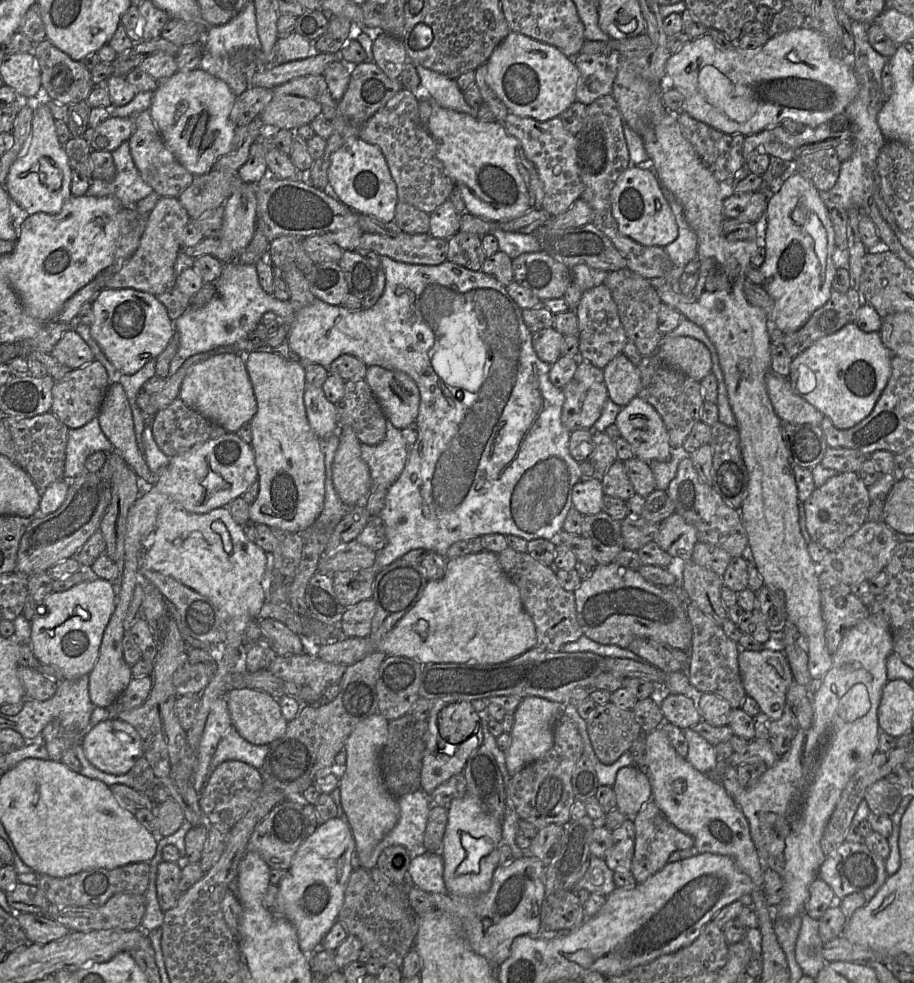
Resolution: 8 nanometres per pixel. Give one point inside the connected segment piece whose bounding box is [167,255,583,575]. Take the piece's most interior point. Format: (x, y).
(492, 456)

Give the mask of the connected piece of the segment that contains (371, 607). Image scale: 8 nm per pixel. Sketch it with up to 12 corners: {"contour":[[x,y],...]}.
{"contour":[[373,599],[348,607],[340,623],[342,638],[368,637]]}

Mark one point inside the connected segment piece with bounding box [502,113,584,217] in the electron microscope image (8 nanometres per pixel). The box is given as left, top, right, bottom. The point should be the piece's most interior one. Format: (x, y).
(553, 150)

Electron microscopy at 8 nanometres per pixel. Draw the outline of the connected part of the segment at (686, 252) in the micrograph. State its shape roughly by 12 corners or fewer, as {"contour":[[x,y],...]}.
{"contour":[[664,188],[679,230],[664,248],[673,267],[684,269],[697,258],[697,235],[682,205]]}

